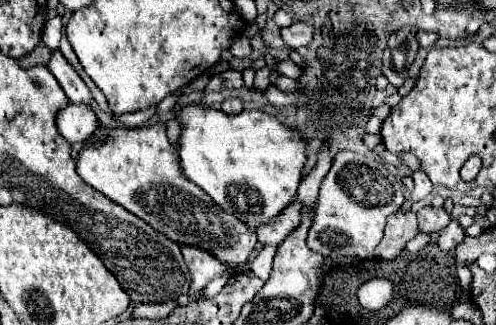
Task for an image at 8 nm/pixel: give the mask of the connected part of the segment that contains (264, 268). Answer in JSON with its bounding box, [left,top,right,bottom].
[250,246,276,282]

